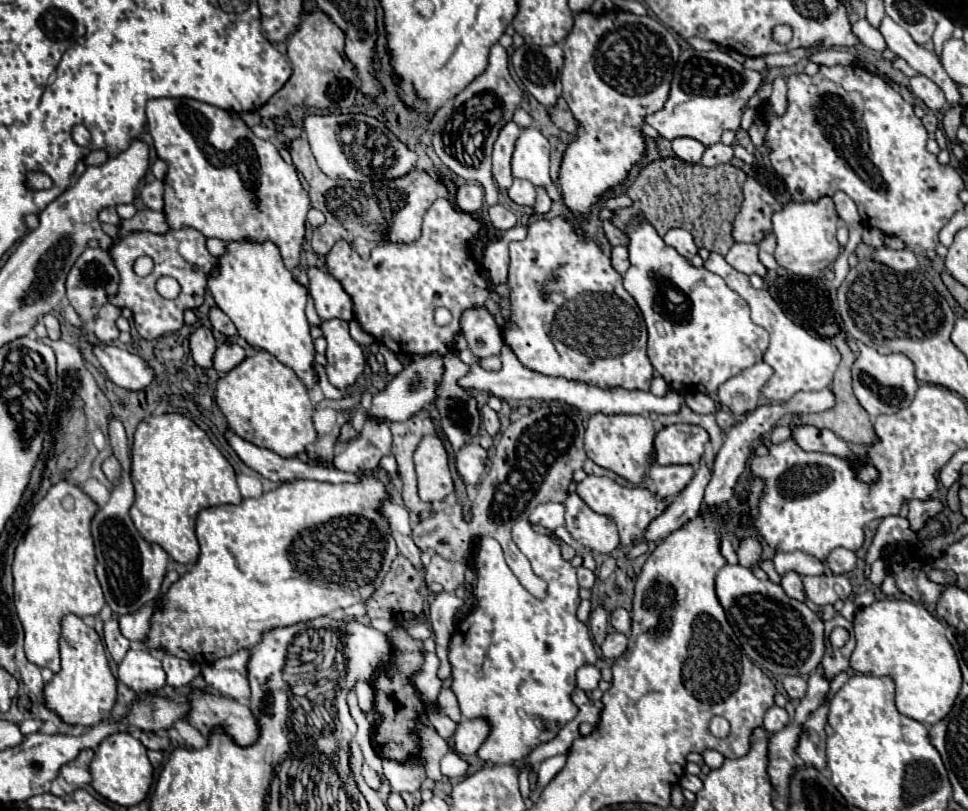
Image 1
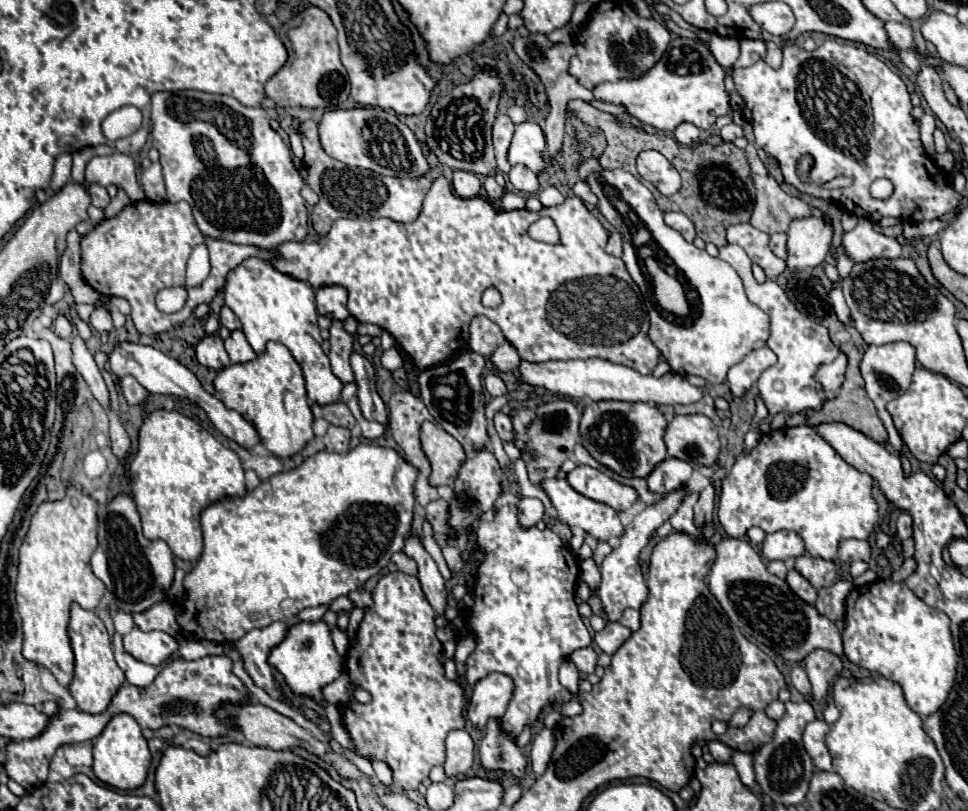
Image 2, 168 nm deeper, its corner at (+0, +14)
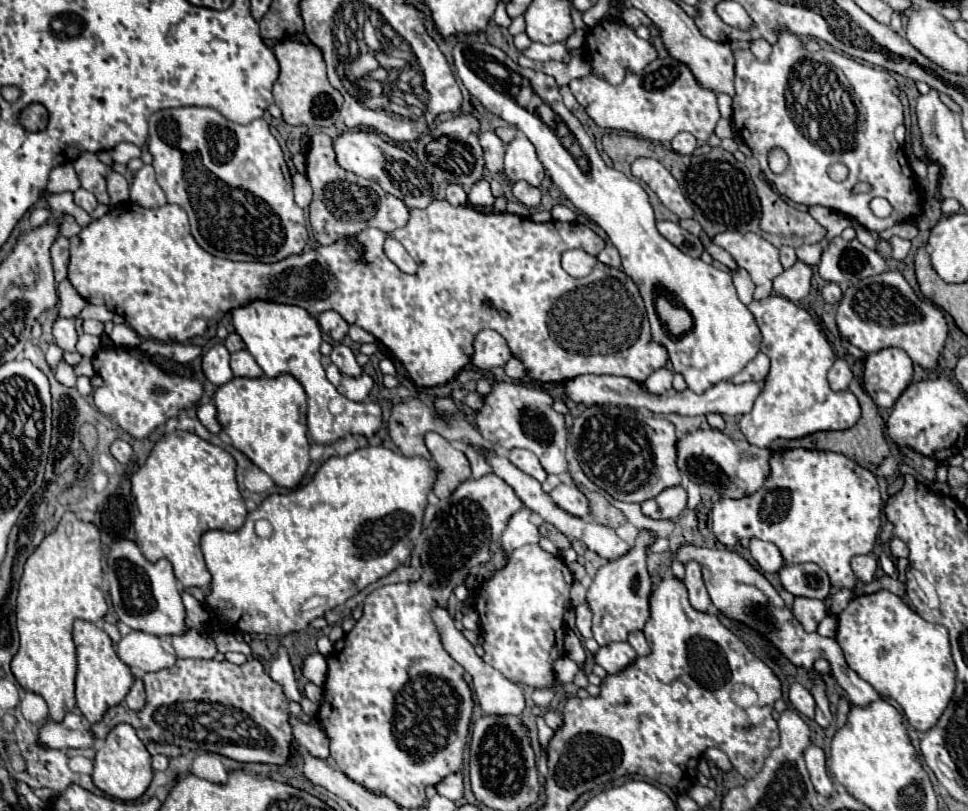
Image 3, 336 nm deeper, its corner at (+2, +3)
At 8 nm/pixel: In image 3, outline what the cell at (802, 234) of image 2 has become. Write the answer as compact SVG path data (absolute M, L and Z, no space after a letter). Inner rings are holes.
M798 261L792 269L786 269L774 279L774 293L792 301L792 299L804 299L810 291L810 279L812 279L812 269Z

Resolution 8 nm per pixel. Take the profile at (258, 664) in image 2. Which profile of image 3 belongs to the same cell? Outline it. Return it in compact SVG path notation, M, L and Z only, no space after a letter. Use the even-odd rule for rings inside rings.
M292 719L292 725L294 725L294 737L300 747L304 747L312 757L318 757L318 759L330 757L328 737L324 735L320 725L306 725L296 719Z

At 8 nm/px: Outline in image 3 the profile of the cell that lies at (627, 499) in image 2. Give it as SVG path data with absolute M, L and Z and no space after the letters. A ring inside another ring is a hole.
M562 483L550 491L552 501L562 509L568 511L574 517L586 517L588 515L588 499L574 483Z

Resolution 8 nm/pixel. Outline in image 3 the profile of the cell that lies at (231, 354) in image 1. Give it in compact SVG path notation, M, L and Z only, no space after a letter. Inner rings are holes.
M248 351L232 353L230 365L232 365L232 371L234 371L236 377L250 377L250 379L254 379L254 377L262 377L264 375L260 365L254 361L254 357Z

